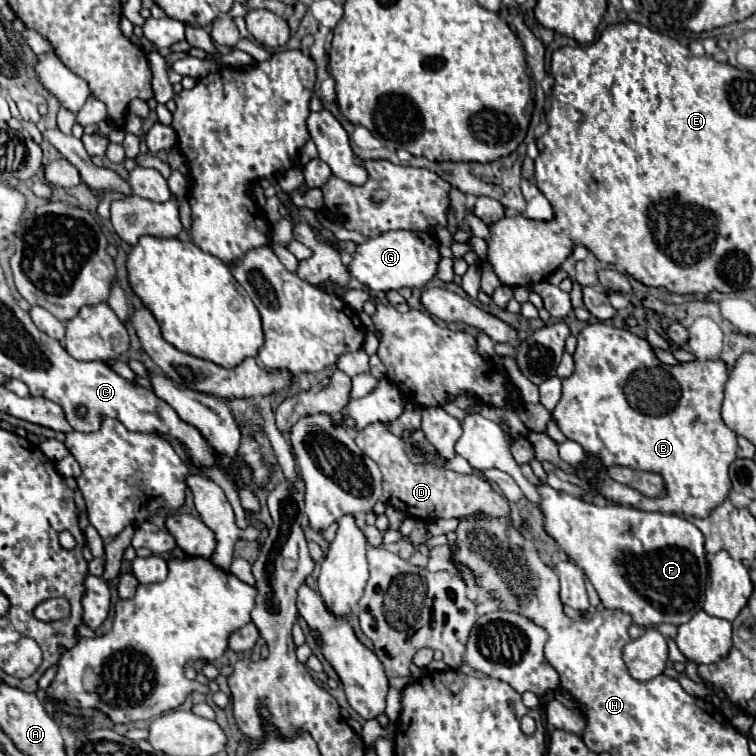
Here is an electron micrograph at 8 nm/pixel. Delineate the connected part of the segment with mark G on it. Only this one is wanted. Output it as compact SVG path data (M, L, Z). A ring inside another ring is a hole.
M389 230L359 244L353 254L353 262L347 268L353 278L367 284L373 292L389 292L403 286L425 288L427 282L437 274L439 260L439 242L433 234L419 236L411 230Z

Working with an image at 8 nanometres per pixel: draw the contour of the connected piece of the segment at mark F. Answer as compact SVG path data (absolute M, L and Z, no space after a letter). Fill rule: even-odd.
M547 484L537 490L543 500L541 512L545 518L545 530L557 540L559 548L587 572L605 608L627 612L633 624L645 630L655 628L657 624L681 626L701 610L701 602L705 600L705 584L709 580L709 566L703 548L705 538L695 524L675 514L643 512L621 504L585 504L579 498L573 498L567 492L557 492Z

